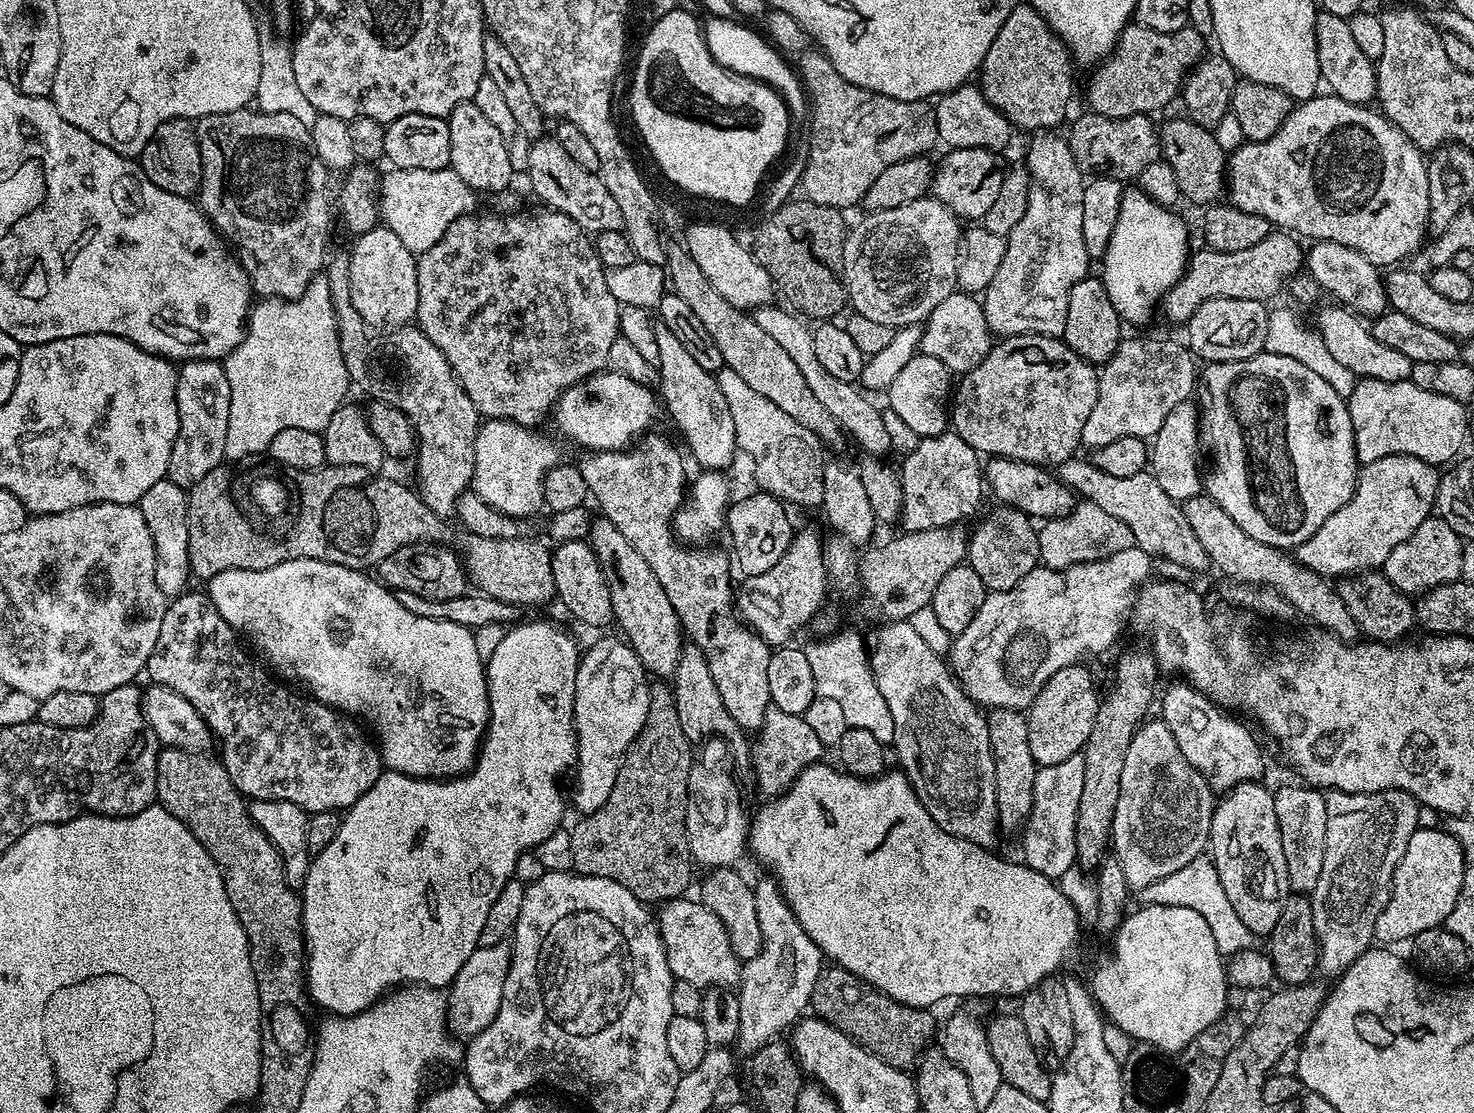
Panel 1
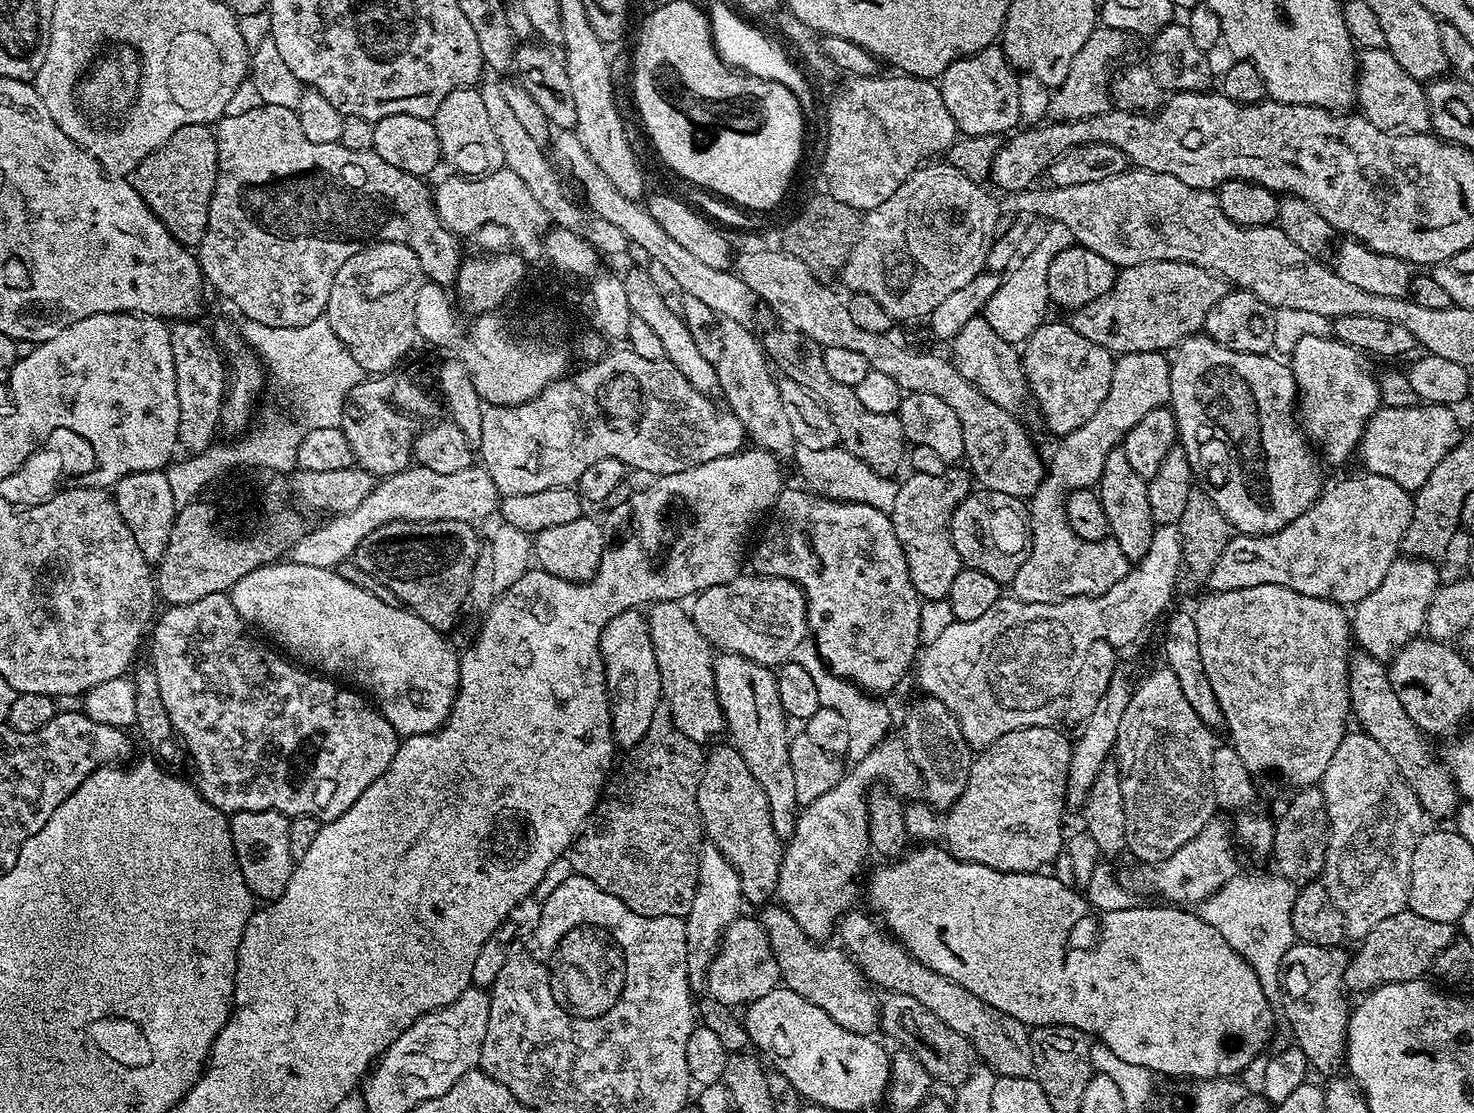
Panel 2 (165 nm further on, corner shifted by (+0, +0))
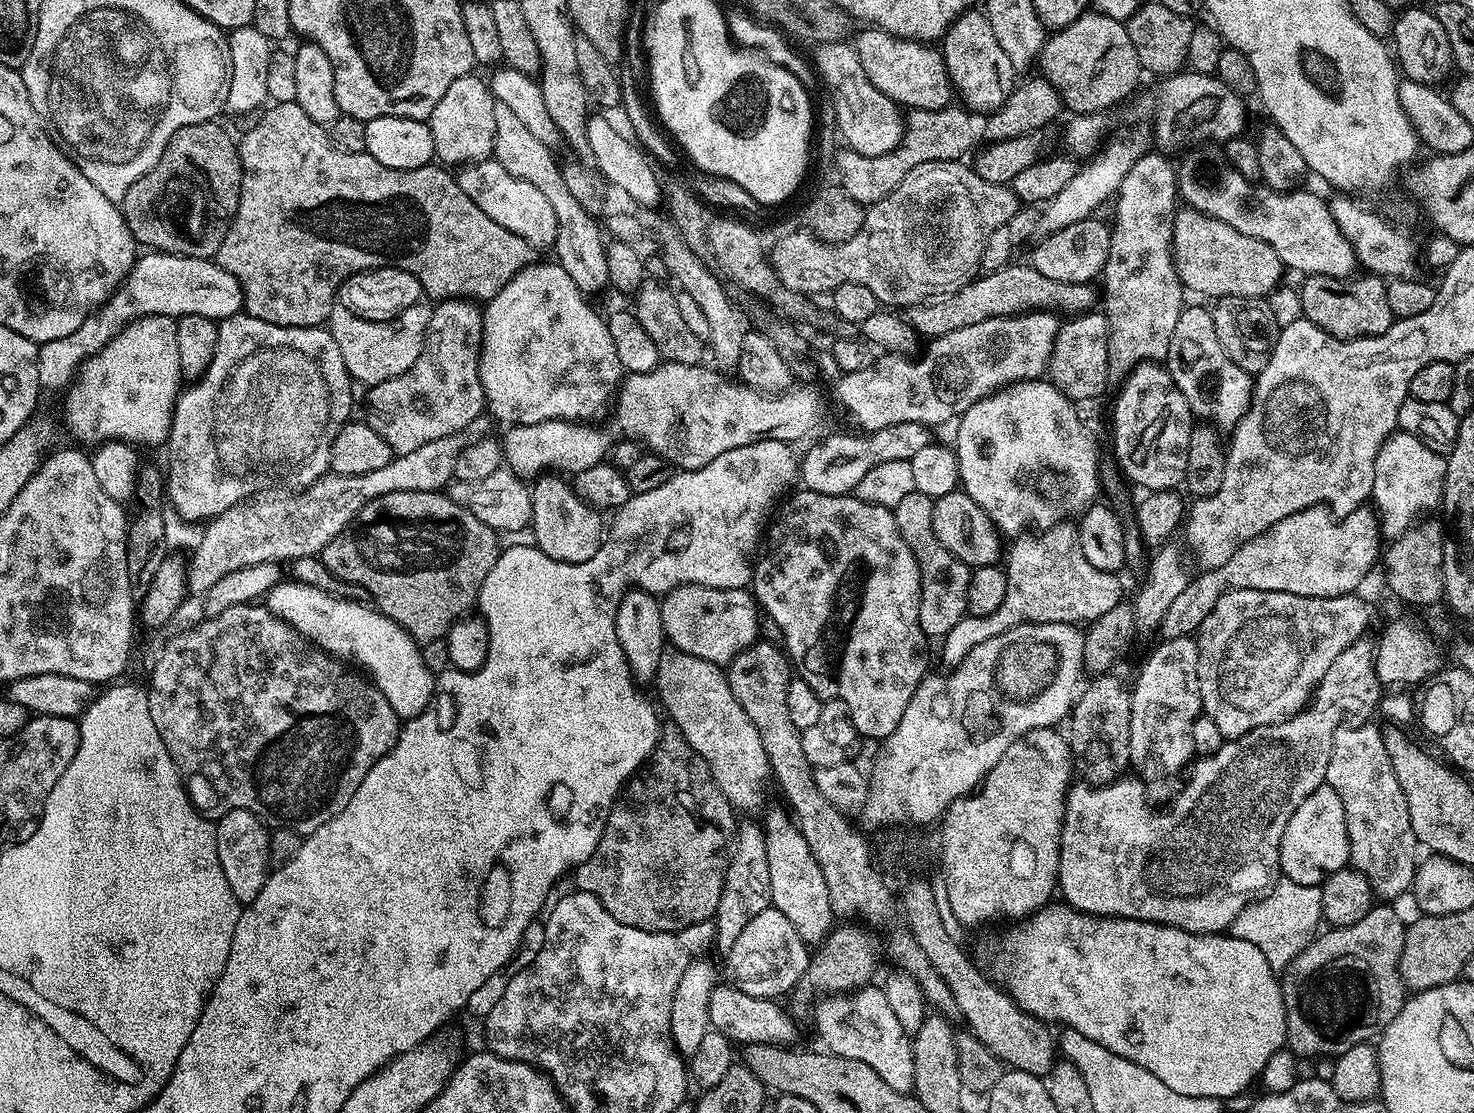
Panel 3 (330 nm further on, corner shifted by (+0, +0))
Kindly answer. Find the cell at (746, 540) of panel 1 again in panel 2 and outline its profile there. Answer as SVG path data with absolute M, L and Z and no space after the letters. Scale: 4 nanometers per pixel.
M791 486L785 487L778 494L776 503L770 509L772 521L764 528L764 537L756 544L756 549L751 549L751 571L761 576L776 576L778 579L792 580L804 592L805 606L808 611L808 627L814 630L810 639L816 644L817 652L827 665L829 671L835 676L852 681L857 687L869 694L882 694L888 692L904 675L909 675L914 661L922 648L920 640L920 604L922 597L917 594L912 585L910 570L906 566L906 554L902 554L902 546L898 542L898 534L894 534L892 517L882 510L874 510L874 506L865 504L848 504L845 500L828 500L824 496L818 496L811 491L795 492Z

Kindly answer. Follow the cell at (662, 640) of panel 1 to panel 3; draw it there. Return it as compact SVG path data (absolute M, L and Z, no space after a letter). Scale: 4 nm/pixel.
M668 646L660 659L659 684L659 703L668 707L667 719L684 733L686 742L708 763L718 790L722 790L735 811L743 814L755 808L763 809L764 791L768 784L770 788L772 768L764 759L766 750L762 750L762 738L758 738L746 718L746 710L738 706L738 698L734 698L726 683L725 669Z

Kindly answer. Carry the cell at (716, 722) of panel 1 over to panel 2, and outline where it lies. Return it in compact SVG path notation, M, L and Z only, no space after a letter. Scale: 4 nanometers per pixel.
M731 743L719 744L707 749L704 766L700 770L696 801L700 811L702 832L710 843L727 858L730 866L734 866L738 874L741 897L747 903L749 900L750 903L756 904L755 906L762 906L776 896L776 883L780 873L780 863L784 857L784 844L782 838L774 834L766 794L763 793L762 786L758 786L754 774L750 774L746 762L742 762L742 754L738 754L738 750Z

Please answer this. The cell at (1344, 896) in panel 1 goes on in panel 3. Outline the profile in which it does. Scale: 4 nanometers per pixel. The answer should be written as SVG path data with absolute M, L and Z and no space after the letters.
M1369 722L1363 724L1362 726L1354 726L1353 728L1345 726L1337 730L1337 732L1334 734L1334 746L1332 747L1332 753L1330 754L1330 762L1328 763L1328 769L1326 770L1326 783L1328 783L1331 788L1338 792L1338 797L1340 797L1340 799L1342 800L1342 807L1345 810L1346 830L1349 834L1349 858L1351 867L1357 868L1362 873L1362 875L1367 878L1367 880L1370 882L1373 893L1375 893L1375 895L1379 897L1381 901L1392 902L1395 901L1395 896L1400 896L1403 894L1403 892L1407 893L1409 889L1411 889L1412 880L1416 877L1416 870L1418 867L1418 855L1416 856L1416 848L1418 849L1418 841L1416 839L1416 835L1414 834L1414 830L1410 826L1410 810L1406 810L1406 794L1402 794L1402 786L1398 786L1398 778L1394 778L1394 766L1390 766L1390 754L1386 754L1386 742L1384 741L1384 733L1379 727L1376 729L1374 725L1375 723Z

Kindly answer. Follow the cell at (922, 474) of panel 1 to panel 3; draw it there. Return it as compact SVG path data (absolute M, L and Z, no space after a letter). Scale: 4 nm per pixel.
M915 491L906 494L906 498L902 498L902 502L898 502L898 506L894 511L896 513L896 521L898 522L898 530L902 534L906 546L910 546L910 550L918 562L918 570L920 571L918 622L922 626L925 637L932 638L932 636L936 636L936 638L942 638L947 632L954 630L954 626L958 626L958 622L968 615L966 590L970 586L972 574L968 565L963 564L958 558L954 558L950 554L950 550L946 550L946 546L942 546L942 542L938 542L938 534L934 534L933 503L933 497Z

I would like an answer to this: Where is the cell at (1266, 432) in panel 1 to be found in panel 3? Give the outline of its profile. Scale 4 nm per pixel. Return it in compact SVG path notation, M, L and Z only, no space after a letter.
M1185 307L1178 326L1174 326L1174 338L1170 338L1166 367L1178 390L1182 390L1193 417L1217 430L1234 429L1252 404L1253 373L1242 370L1222 350L1214 330L1214 318L1207 307Z

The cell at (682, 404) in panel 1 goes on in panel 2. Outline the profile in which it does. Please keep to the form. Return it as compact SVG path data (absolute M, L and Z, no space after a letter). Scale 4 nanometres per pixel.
M629 267L628 273L623 273L622 279L626 286L626 299L630 302L632 315L642 318L642 322L647 322L654 329L654 334L662 341L664 359L670 361L677 370L694 386L694 390L705 394L715 393L718 389L718 374L715 364L706 362L706 357L698 350L694 343L694 337L690 335L690 330L686 330L686 322L679 311L670 306L666 306L666 298L654 286L654 281L650 279L647 268Z

